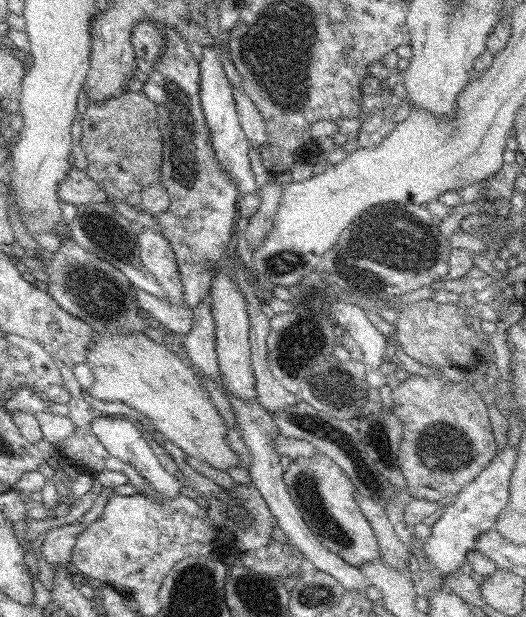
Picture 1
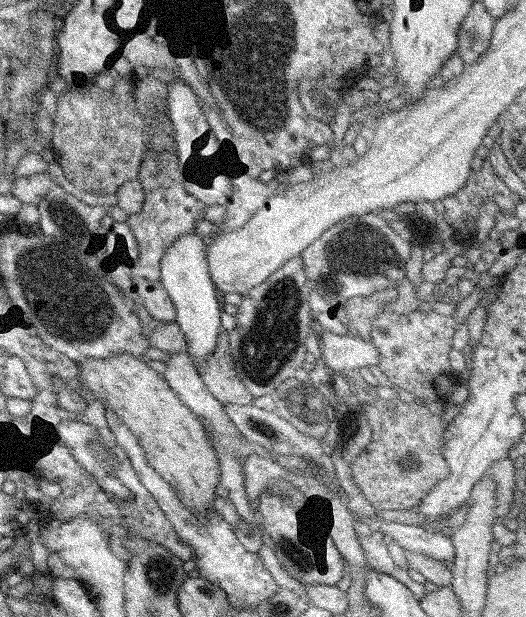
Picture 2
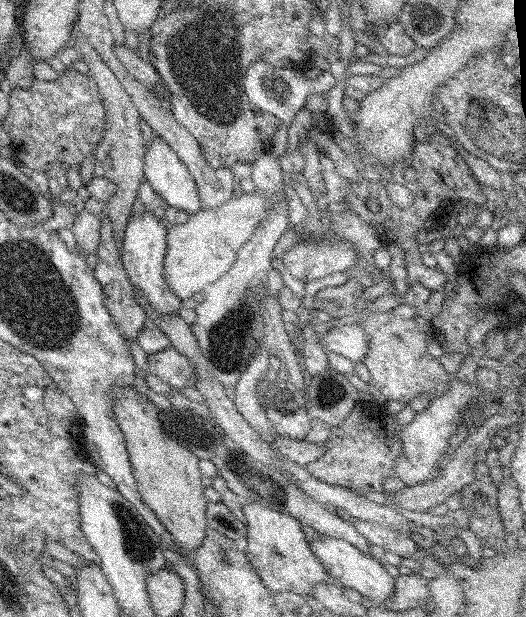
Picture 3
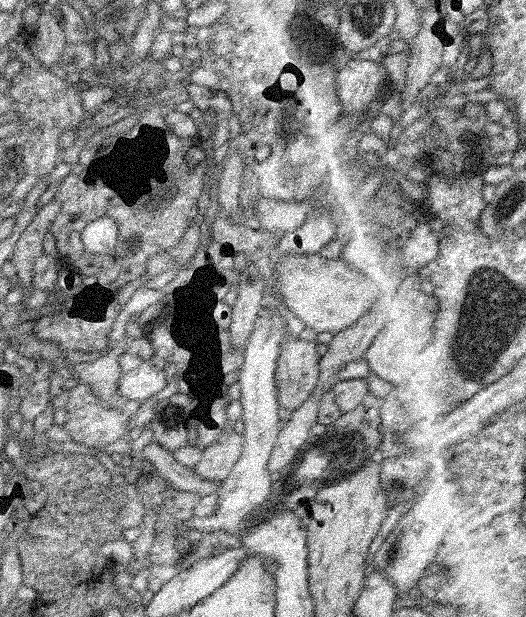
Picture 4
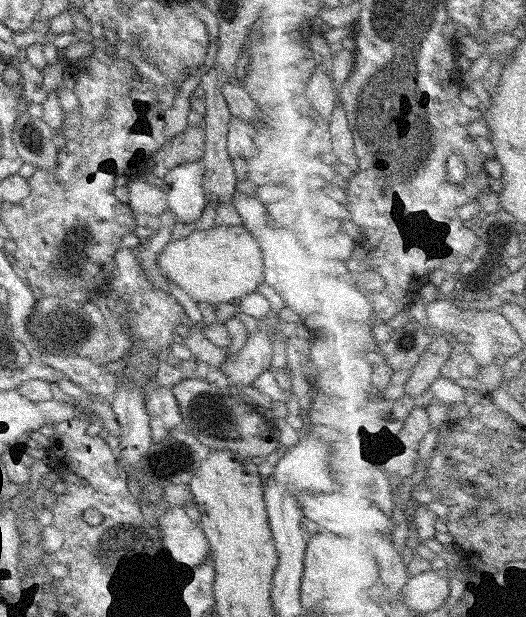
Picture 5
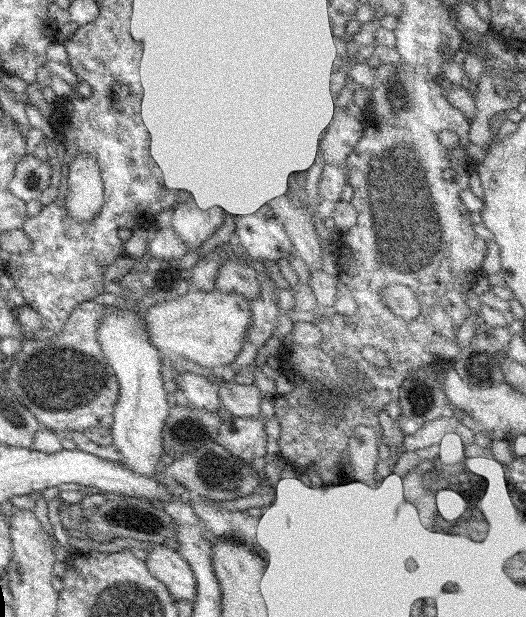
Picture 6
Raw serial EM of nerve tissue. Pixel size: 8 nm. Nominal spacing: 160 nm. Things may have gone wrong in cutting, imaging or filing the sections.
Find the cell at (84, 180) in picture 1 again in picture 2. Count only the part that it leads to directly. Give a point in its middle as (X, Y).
(31, 190)

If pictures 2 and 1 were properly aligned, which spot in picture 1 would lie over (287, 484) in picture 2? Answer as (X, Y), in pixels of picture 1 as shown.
(318, 474)

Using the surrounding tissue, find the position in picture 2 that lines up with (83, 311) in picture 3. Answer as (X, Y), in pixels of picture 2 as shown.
(110, 311)

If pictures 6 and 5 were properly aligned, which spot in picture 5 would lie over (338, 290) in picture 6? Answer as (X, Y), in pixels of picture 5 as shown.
(320, 216)

